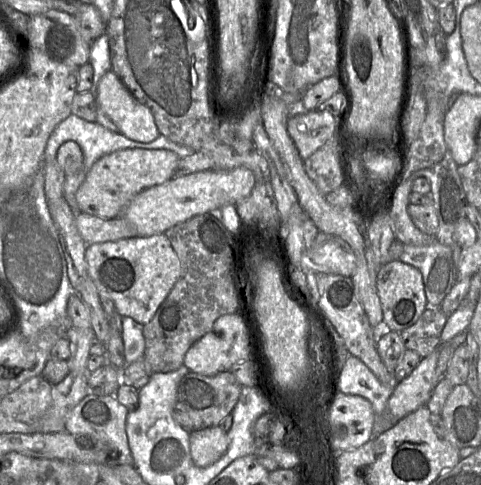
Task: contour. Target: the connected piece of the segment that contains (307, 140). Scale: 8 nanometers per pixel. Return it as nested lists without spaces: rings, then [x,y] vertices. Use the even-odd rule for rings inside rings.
[[[322,110],[294,112],[287,122],[287,131],[303,160],[309,158],[333,136],[338,119]]]

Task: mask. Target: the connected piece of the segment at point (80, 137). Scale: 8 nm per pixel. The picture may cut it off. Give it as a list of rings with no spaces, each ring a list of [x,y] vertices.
[[[70,114],[66,119],[60,122],[54,131],[49,136],[47,141],[45,151],[44,151],[44,164],[56,160],[56,154],[59,147],[66,141],[75,141],[79,144],[83,151],[84,155],[84,165],[83,169],[77,174],[68,175],[64,181],[63,193],[64,198],[67,201],[71,209],[74,209],[73,203],[73,191],[76,187],[80,186],[85,180],[88,172],[91,170],[92,166],[103,156],[113,153],[117,150],[126,149],[126,148],[142,148],[142,149],[167,149],[175,152],[180,159],[185,158],[186,156],[192,155],[195,150],[184,145],[179,145],[164,135],[160,134],[154,141],[143,143],[137,142],[132,139],[129,139],[120,132],[111,131],[98,122],[86,121],[74,114]]]

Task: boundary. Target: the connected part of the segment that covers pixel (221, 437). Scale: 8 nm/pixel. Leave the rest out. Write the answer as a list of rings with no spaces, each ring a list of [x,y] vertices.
[[[220,426],[207,427],[190,433],[190,453],[198,467],[208,467],[227,451],[229,439]]]

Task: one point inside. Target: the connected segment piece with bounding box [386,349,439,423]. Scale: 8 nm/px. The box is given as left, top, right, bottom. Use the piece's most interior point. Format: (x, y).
(414, 391)

